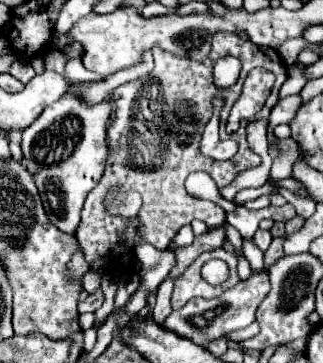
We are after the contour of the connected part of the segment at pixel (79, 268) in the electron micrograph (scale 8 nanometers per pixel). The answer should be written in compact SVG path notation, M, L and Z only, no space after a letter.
M78 248L78 252L74 252L72 260L68 262L68 280L74 280L74 282L82 282L82 276L90 270L90 264L86 262L84 254L82 254L82 248Z

